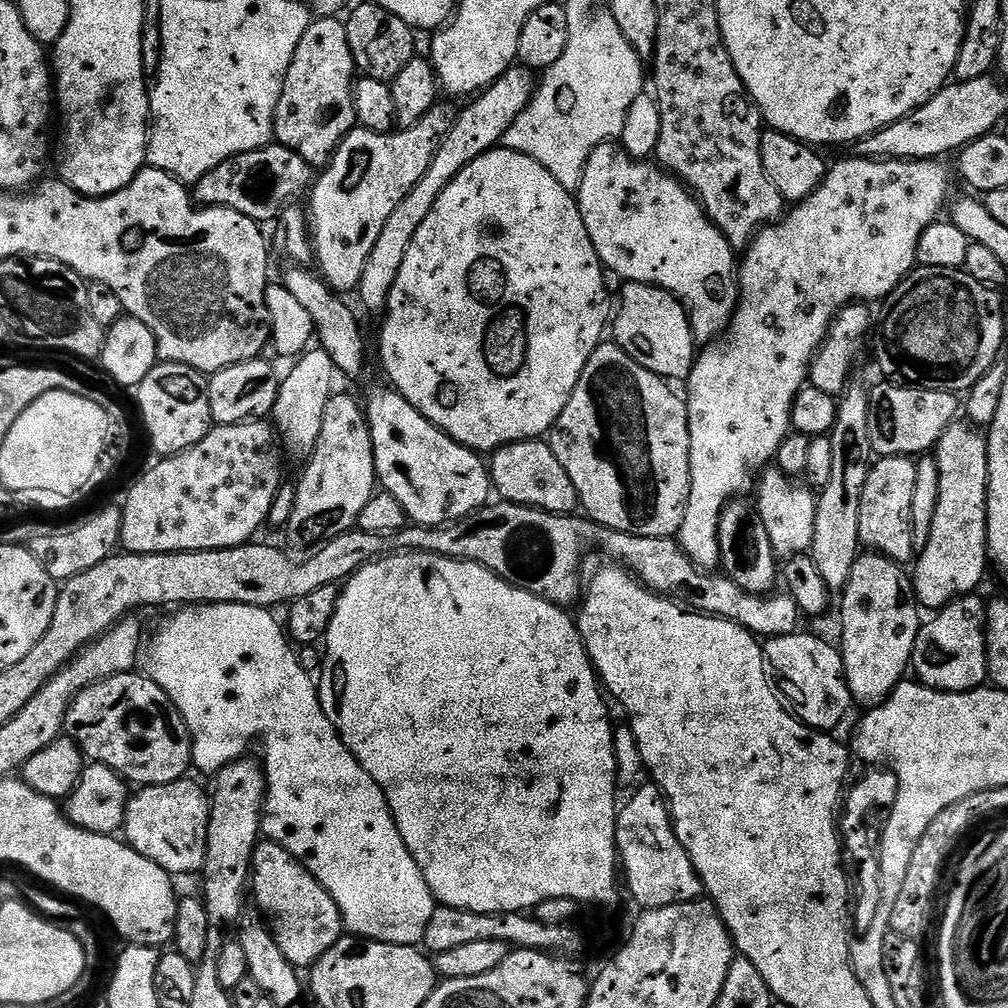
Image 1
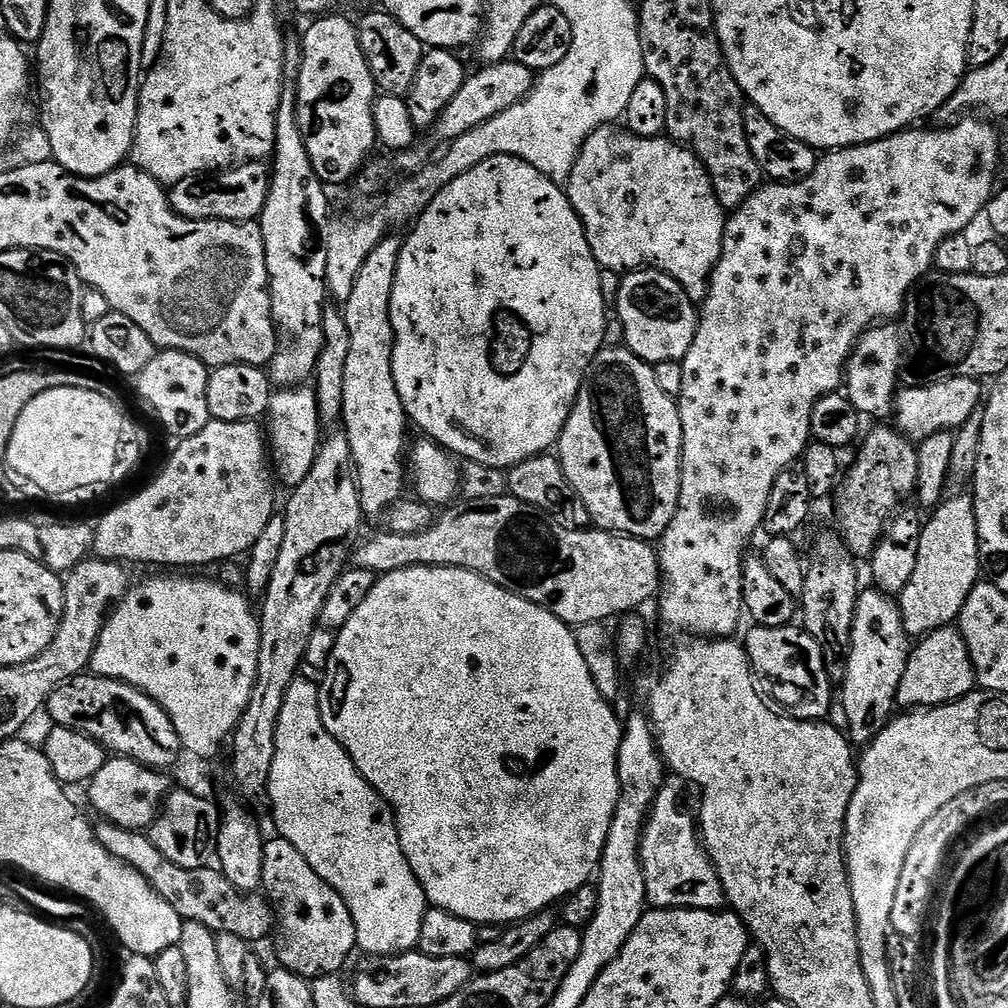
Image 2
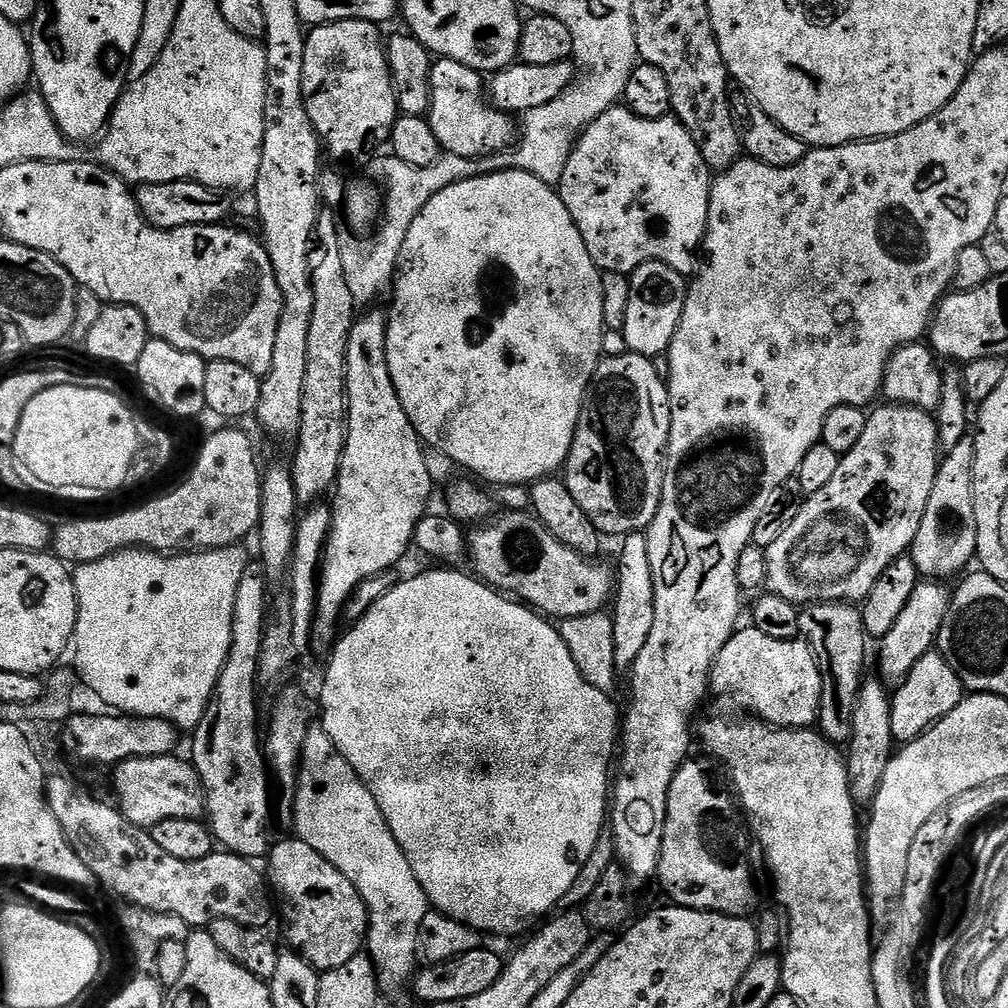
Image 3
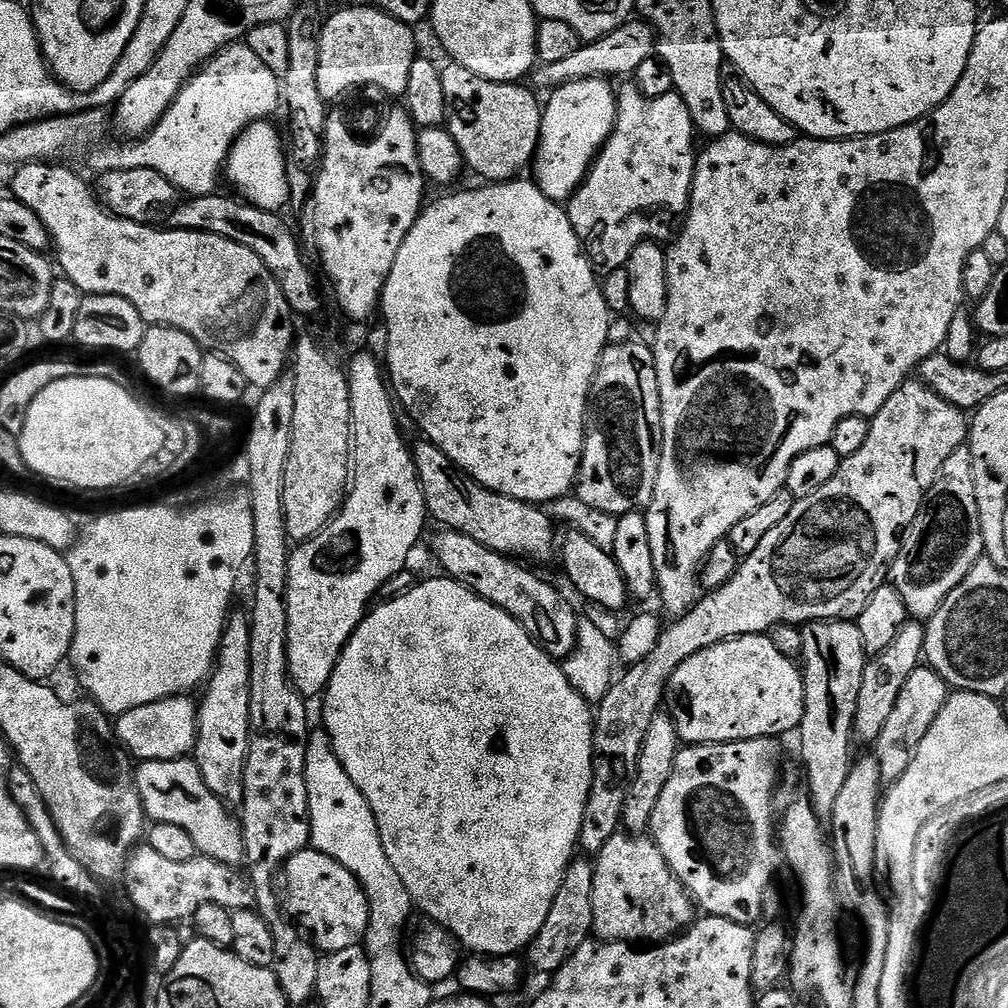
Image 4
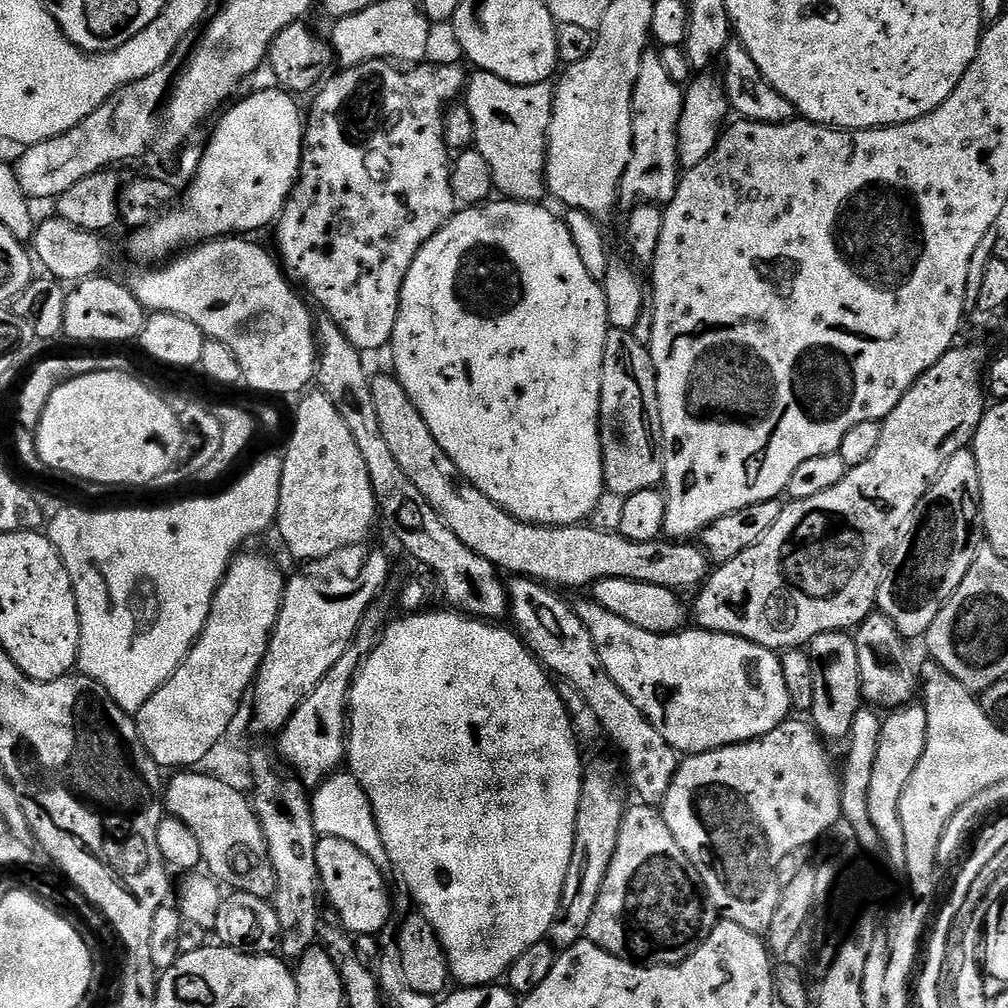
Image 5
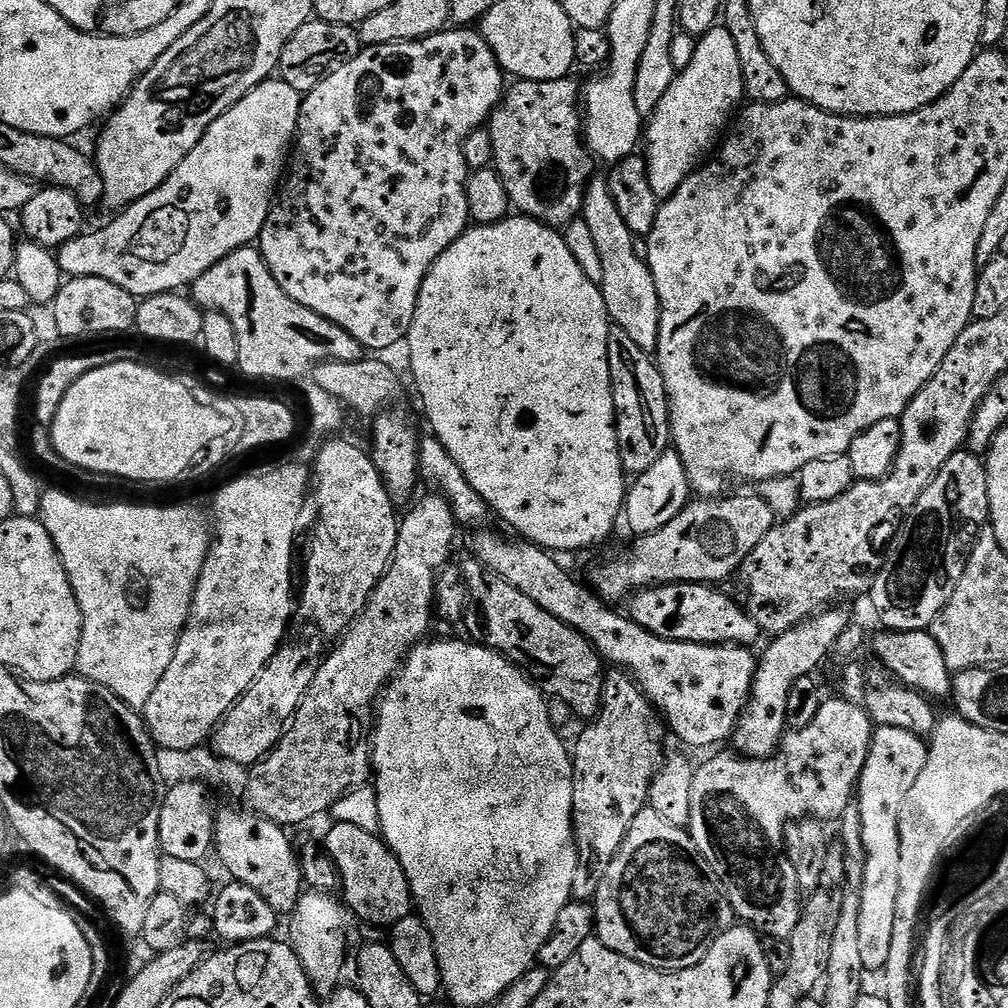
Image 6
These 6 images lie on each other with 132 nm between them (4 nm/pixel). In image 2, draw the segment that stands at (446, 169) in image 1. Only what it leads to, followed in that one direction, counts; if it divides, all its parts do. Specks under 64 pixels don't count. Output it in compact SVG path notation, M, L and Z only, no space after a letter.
M389 234L385 236L382 242L378 242L378 246L374 246L373 252L367 256L366 262L362 262L362 270L358 270L358 278L354 282L354 290L351 292L350 298L343 301L342 304L346 330L350 330L350 354L346 354L346 386L344 387L344 411L342 413L342 425L344 424L344 428L342 428L342 432L343 435L348 437L348 441L350 442L352 461L356 467L356 481L360 487L360 511L365 517L383 517L388 509L405 495L404 484L406 488L406 444L404 448L404 439L408 436L410 421L404 414L402 398L398 398L398 386L394 386L394 366L392 365L392 355L394 354L396 335L392 329L392 319L390 318L390 298L392 297L392 291L394 290L394 278L398 274L398 258L402 254L403 245L404 236L400 234Z

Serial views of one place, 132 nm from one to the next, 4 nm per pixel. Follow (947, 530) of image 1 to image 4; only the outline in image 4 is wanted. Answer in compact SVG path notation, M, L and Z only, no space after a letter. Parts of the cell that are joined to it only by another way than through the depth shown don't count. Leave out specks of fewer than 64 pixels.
M909 619L898 630L898 635L886 650L875 653L865 663L862 674L862 686L858 690L858 710L854 710L854 726L852 734L857 745L875 745L878 734L882 734L886 721L890 719L890 713L894 711L894 705L898 702L898 694L902 686L906 686L906 678L914 674L916 668L921 667L925 659L924 643L926 634L925 625L919 620Z

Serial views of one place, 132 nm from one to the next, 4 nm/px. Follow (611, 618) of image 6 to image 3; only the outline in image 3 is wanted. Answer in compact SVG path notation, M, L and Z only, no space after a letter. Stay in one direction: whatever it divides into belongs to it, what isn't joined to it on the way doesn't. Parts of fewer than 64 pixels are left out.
M744 627L728 639L726 646L722 646L722 654L718 654L712 667L711 691L729 692L730 695L737 696L752 711L749 713L753 717L763 720L766 724L778 728L812 728L817 723L822 698L820 667L812 647L803 638L779 640L762 634L762 630L757 628Z

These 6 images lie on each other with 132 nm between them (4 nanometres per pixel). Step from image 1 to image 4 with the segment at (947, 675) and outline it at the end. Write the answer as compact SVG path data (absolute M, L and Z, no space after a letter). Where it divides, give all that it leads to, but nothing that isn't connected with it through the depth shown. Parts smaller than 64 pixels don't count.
M927 666L916 668L914 674L906 678L906 686L902 686L894 711L890 713L890 719L886 721L882 734L878 734L874 745L880 778L885 785L895 784L898 778L902 778L902 774L906 774L916 748L922 742L922 738L926 738L930 726L934 726L934 718L938 718L942 706L946 706L949 695L950 686L934 669Z

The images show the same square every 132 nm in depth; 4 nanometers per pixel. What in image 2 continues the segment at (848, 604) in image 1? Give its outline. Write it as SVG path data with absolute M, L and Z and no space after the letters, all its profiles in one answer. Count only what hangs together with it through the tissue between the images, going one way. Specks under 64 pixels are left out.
M879 590L861 591L856 600L856 609L852 615L852 637L848 647L848 662L844 666L844 716L848 719L846 735L853 745L867 746L888 725L893 715L892 708L897 707L896 695L898 682L906 674L906 662L910 651L910 637L906 634L899 603L893 597Z

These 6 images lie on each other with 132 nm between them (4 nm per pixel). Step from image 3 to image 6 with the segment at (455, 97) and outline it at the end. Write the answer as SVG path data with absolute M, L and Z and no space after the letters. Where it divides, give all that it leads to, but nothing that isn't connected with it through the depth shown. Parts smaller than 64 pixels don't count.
M571 75L563 76L557 80L516 80L515 83L505 91L504 98L500 102L499 108L492 111L492 118L488 121L486 127L490 138L494 138L494 167L496 173L502 178L502 186L506 186L508 203L517 213L530 216L533 220L541 220L550 228L557 230L563 229L564 225L577 219L584 210L584 194L588 190L588 185L593 179L592 164L593 157L588 151L587 143L582 135L582 88L578 83L572 81Z

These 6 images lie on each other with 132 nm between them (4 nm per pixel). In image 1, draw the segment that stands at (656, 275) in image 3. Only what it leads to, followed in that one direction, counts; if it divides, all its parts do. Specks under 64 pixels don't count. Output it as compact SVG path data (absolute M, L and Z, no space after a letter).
M625 283L623 287L624 289L620 292L620 309L617 312L615 309L614 312L615 343L620 345L623 352L630 354L630 358L634 358L634 362L638 362L638 366L650 370L655 376L669 382L687 381L698 355L698 341L692 334L688 311L680 305L679 300L674 299L672 295L661 288L655 288L652 284Z

